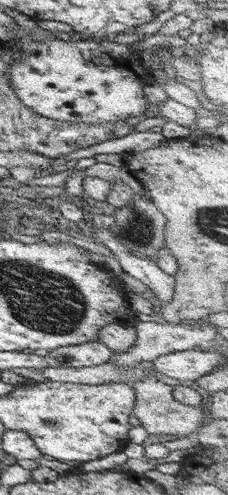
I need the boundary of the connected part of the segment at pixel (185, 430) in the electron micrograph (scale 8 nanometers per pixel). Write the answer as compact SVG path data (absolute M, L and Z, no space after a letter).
M147 375L130 385L135 394L131 414L139 420L139 425L148 434L175 434L186 437L199 427L205 409L201 405L195 407L178 402L171 395L171 386L158 381L153 375Z

